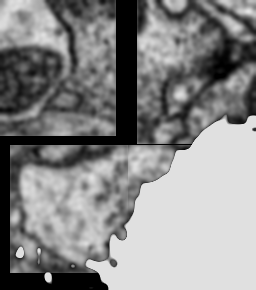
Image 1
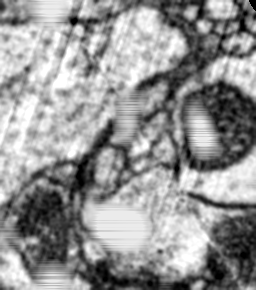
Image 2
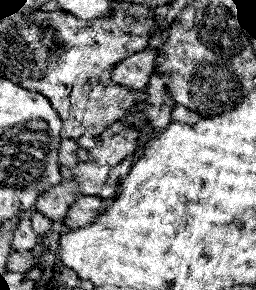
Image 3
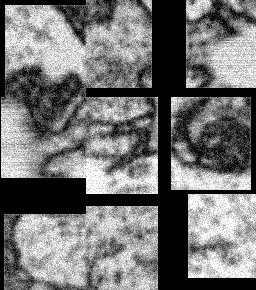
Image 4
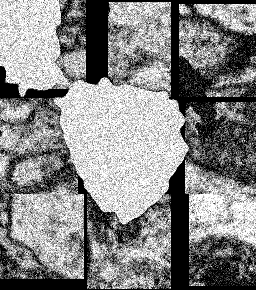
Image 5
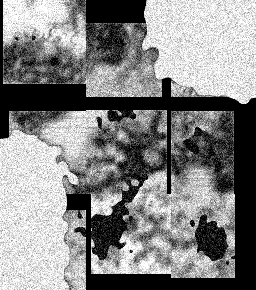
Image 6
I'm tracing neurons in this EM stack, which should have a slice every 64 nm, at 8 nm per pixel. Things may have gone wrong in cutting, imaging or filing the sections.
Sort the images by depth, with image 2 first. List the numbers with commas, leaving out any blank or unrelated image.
2, 4, 3, 1, 6, 5

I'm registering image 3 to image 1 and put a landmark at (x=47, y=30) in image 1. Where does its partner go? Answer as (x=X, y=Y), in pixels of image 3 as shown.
(x=19, y=102)

